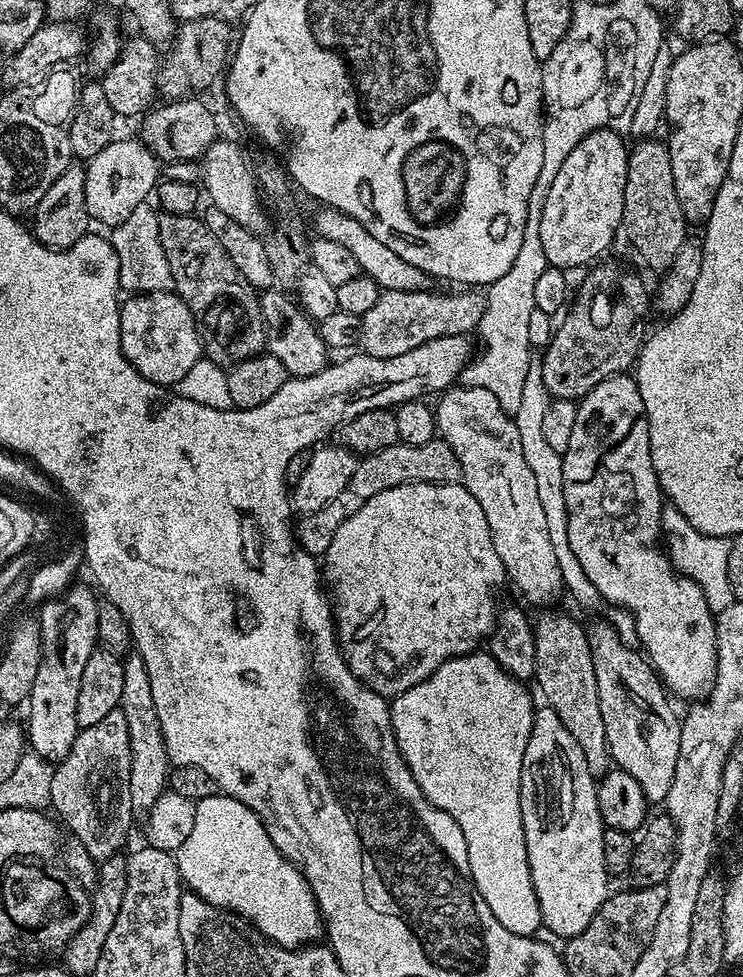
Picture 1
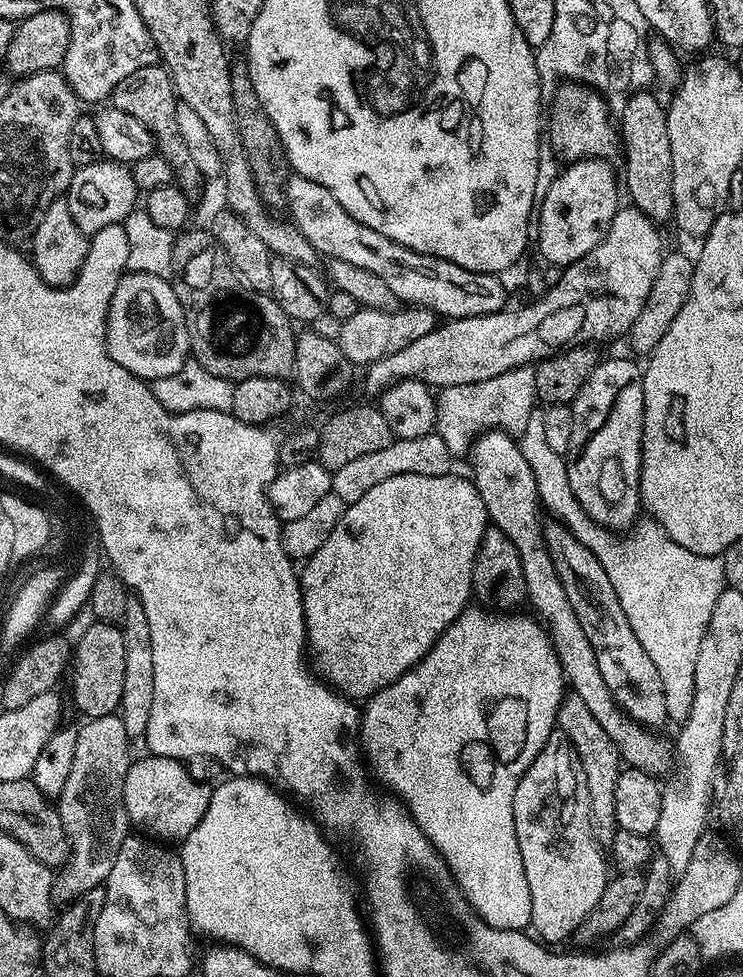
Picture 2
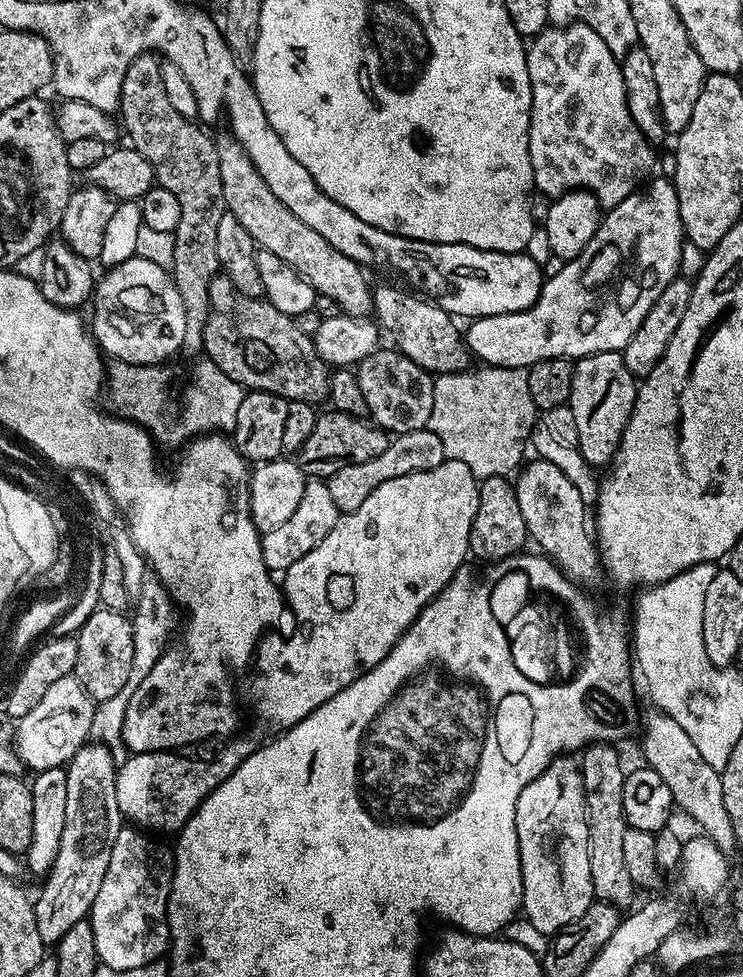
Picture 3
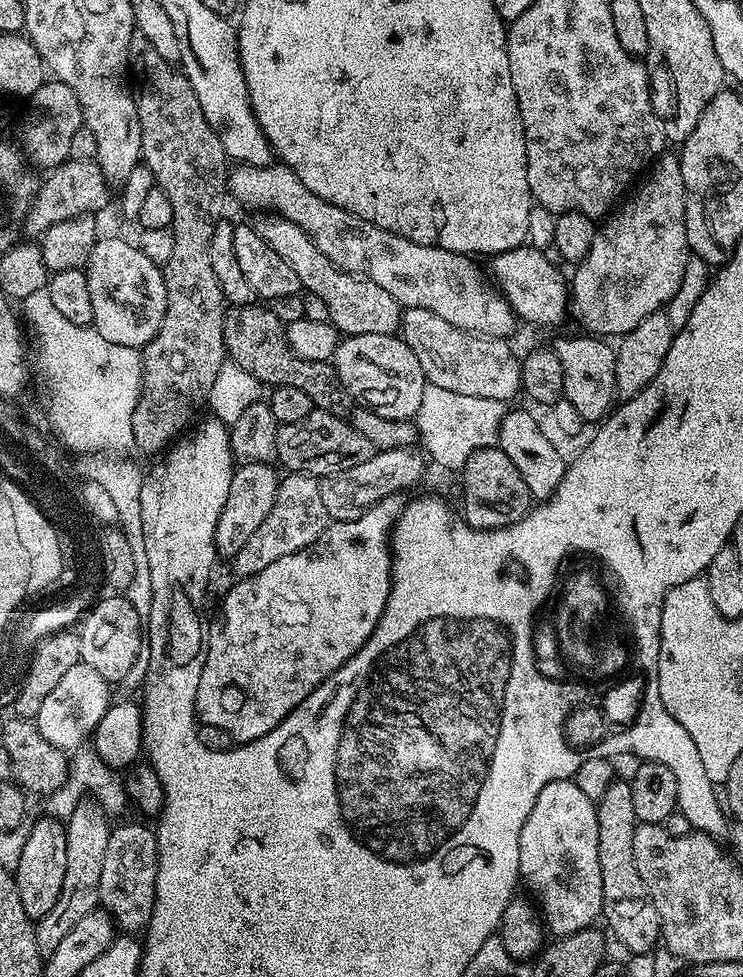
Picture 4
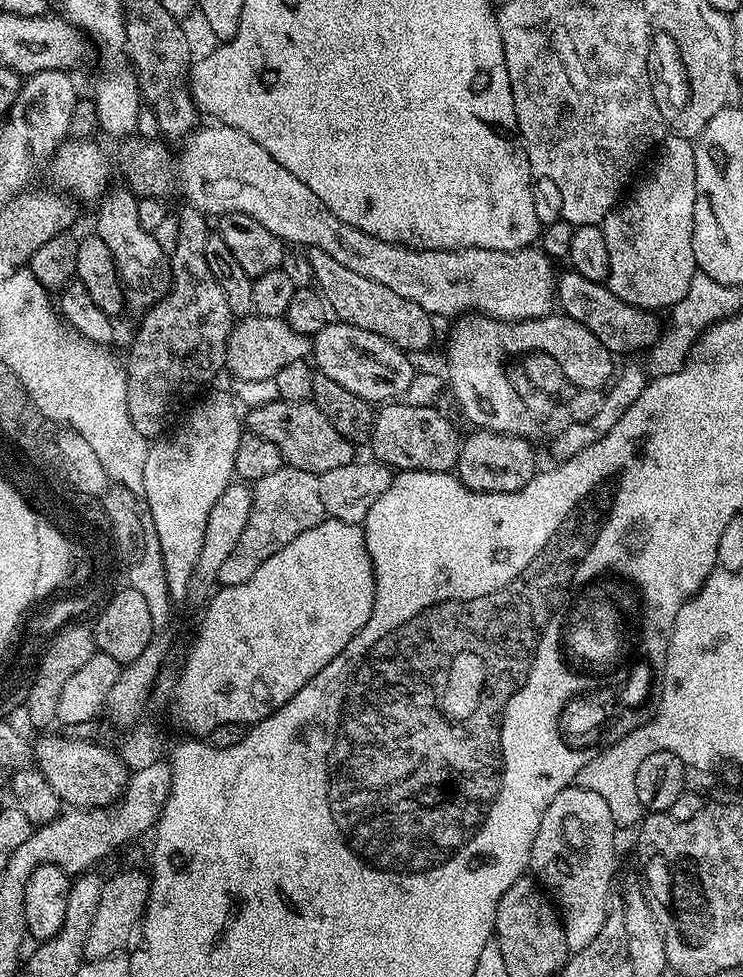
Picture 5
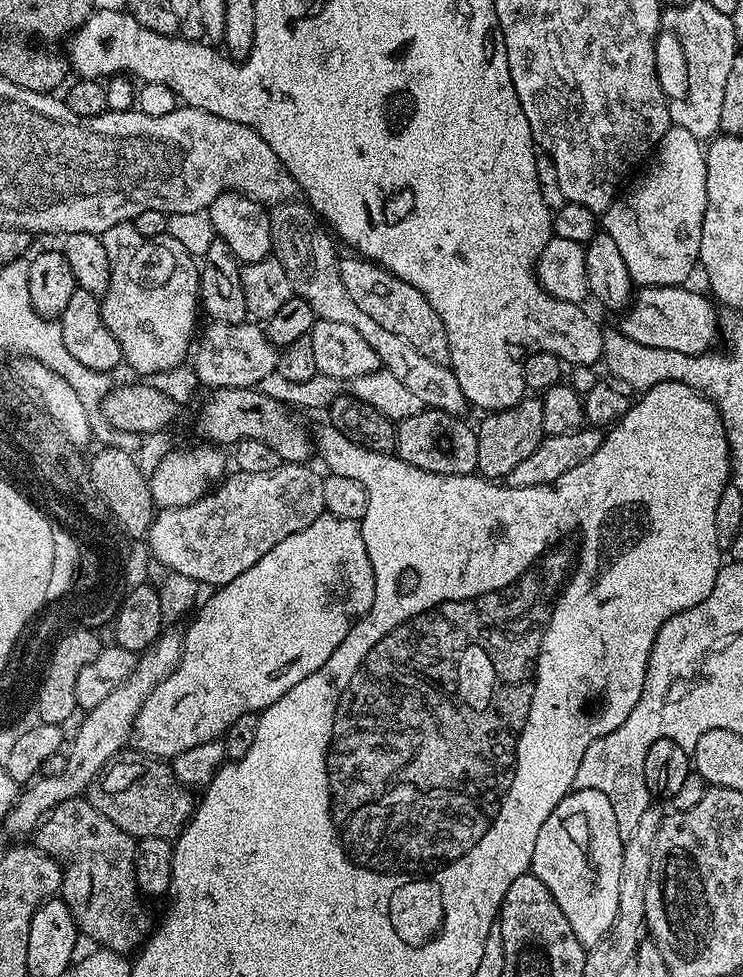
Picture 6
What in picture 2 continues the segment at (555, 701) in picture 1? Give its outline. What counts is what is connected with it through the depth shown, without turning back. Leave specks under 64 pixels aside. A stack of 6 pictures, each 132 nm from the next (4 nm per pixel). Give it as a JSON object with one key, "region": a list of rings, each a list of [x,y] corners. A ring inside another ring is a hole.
{"region":[[[574,694],[565,695],[560,708],[556,711],[556,723],[559,731],[574,746],[578,758],[582,762],[582,774],[586,774],[586,794],[590,806],[590,822],[596,832],[596,838],[601,845],[611,845],[616,833],[616,819],[614,818],[614,786],[618,786],[618,778],[622,771],[622,761],[618,746],[602,730],[602,725],[594,714],[586,707],[586,702]]]}

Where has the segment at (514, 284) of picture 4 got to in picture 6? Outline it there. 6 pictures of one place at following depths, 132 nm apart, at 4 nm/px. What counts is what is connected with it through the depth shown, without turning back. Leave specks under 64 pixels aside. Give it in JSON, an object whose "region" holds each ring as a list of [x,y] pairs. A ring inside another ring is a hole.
{"region":[[[650,286],[640,288],[633,295],[624,321],[618,324],[620,332],[638,346],[650,346],[658,350],[678,350],[678,354],[700,355],[713,347],[716,340],[718,316],[712,309],[713,301],[700,292],[691,292],[688,286]]]}

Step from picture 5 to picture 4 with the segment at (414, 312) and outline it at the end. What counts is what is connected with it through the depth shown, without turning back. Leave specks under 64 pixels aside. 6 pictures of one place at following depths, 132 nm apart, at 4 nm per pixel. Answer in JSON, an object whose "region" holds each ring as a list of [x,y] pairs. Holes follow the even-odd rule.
{"region":[[[260,214],[254,220],[254,226],[262,238],[273,247],[274,251],[298,273],[298,282],[305,293],[322,298],[326,302],[326,310],[331,324],[337,332],[344,336],[358,334],[390,334],[397,335],[400,330],[402,306],[382,286],[374,286],[364,276],[355,276],[352,272],[341,272],[328,259],[318,246],[302,230],[302,226],[294,226],[294,222],[282,220],[275,214]]]}

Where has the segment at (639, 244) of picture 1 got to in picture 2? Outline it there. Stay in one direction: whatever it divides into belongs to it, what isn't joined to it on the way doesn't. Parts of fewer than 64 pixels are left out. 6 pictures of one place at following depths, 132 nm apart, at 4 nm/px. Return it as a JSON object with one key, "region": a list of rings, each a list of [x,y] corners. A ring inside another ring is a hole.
{"region":[[[652,90],[633,91],[632,95],[625,99],[623,108],[619,109],[618,112],[618,135],[622,145],[622,160],[624,156],[624,172],[622,168],[622,184],[626,189],[627,199],[629,196],[629,198],[632,199],[629,201],[631,201],[631,203],[635,206],[636,209],[638,209],[639,212],[644,212],[650,217],[651,220],[657,222],[663,222],[663,220],[668,222],[672,220],[672,203],[674,202],[674,158],[670,158],[670,130],[666,130],[667,121],[668,113],[666,111],[665,105],[662,103],[662,100],[660,104],[659,98],[656,97],[654,93],[652,93]]]}

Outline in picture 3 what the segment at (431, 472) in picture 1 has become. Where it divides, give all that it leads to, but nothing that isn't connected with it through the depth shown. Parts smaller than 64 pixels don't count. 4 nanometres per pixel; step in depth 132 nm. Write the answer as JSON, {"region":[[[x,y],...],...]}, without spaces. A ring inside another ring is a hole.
{"region":[[[419,428],[393,435],[388,441],[386,450],[378,454],[378,458],[370,458],[370,462],[357,464],[341,464],[335,469],[332,477],[327,477],[326,483],[330,495],[334,497],[334,506],[338,506],[341,513],[353,512],[382,486],[382,482],[390,482],[390,478],[402,478],[402,474],[414,474],[422,470],[434,470],[445,460],[442,441],[430,429]]]}

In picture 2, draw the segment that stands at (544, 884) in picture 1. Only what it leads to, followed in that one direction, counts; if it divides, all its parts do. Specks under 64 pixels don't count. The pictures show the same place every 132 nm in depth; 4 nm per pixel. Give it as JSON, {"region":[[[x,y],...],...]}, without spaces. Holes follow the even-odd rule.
{"region":[[[562,734],[549,736],[542,751],[534,758],[534,762],[530,762],[526,774],[522,774],[514,790],[512,825],[518,838],[518,850],[522,854],[526,886],[530,886],[531,931],[545,945],[559,945],[556,943],[559,940],[567,941],[586,918],[586,914],[590,914],[590,910],[598,906],[598,898],[602,898],[602,890],[610,879],[609,861],[590,822],[586,774],[582,774],[582,762],[574,746]]]}

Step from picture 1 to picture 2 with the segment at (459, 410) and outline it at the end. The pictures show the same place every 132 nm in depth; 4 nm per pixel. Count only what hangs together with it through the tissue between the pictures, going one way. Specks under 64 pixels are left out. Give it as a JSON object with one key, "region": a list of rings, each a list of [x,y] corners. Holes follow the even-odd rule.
{"region":[[[503,431],[481,432],[472,442],[471,458],[470,479],[486,506],[491,527],[502,530],[502,534],[506,534],[506,538],[514,542],[518,558],[522,558],[524,595],[527,603],[532,603],[531,611],[544,625],[548,638],[552,641],[552,649],[556,651],[571,691],[582,698],[582,702],[586,702],[590,714],[594,714],[594,718],[598,718],[602,725],[602,730],[610,734],[614,746],[618,746],[621,761],[627,767],[649,772],[657,778],[667,777],[674,764],[673,745],[669,741],[667,744],[662,737],[656,736],[660,734],[645,728],[643,724],[637,724],[625,712],[621,712],[616,707],[616,699],[608,693],[606,682],[602,682],[602,674],[598,674],[594,650],[586,639],[586,633],[582,631],[578,614],[574,614],[574,606],[570,606],[570,598],[566,598],[566,590],[562,590],[562,578],[558,578],[558,570],[554,570],[552,555],[544,540],[545,521],[540,520],[540,495],[530,462],[522,458],[519,443]]]}

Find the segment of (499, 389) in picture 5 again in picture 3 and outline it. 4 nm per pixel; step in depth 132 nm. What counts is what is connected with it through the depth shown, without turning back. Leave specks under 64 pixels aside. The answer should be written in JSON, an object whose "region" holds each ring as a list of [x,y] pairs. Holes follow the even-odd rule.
{"region":[[[619,352],[590,354],[572,364],[572,385],[567,404],[571,406],[574,423],[578,426],[580,453],[593,469],[611,465],[626,422],[634,410],[637,387],[637,377],[633,376]]]}

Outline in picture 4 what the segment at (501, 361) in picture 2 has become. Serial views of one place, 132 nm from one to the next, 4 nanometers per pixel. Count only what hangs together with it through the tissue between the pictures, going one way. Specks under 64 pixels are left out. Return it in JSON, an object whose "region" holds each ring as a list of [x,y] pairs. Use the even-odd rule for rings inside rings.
{"region":[[[668,155],[659,157],[658,163],[651,169],[652,177],[641,186],[640,193],[633,200],[625,199],[603,221],[586,258],[575,265],[576,273],[570,276],[570,312],[573,317],[576,315],[585,333],[601,338],[623,338],[627,332],[634,330],[634,326],[638,326],[638,322],[642,322],[642,318],[646,318],[646,314],[661,311],[672,301],[674,294],[678,294],[682,274],[686,274],[690,249],[684,221],[680,157]]]}

